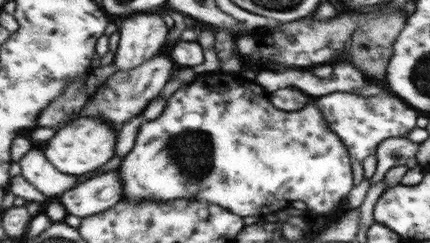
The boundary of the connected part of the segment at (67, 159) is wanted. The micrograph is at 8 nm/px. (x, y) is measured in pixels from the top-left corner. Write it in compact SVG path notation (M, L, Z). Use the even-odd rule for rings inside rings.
M84 118L74 121L66 129L62 129L46 149L48 159L62 171L62 173L74 176L84 176L88 173L95 173L113 161L116 155L116 143L119 142L118 133L105 120L101 118ZM98 119L98 121L96 121Z

